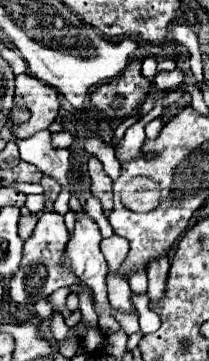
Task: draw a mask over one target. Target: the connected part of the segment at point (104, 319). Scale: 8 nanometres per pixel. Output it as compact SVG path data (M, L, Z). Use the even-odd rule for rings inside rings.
M85 215L81 221L75 223L75 233L73 233L73 239L67 243L67 265L71 267L71 271L81 279L85 281L93 293L95 293L95 299L97 299L97 305L95 305L95 311L99 315L99 325L105 333L115 333L121 329L121 325L115 321L115 317L111 315L111 307L109 307L109 301L107 301L107 287L105 287L105 275L107 275L107 263L103 259L103 253L99 249L99 243L101 243L101 233L99 233L99 227L97 223Z

